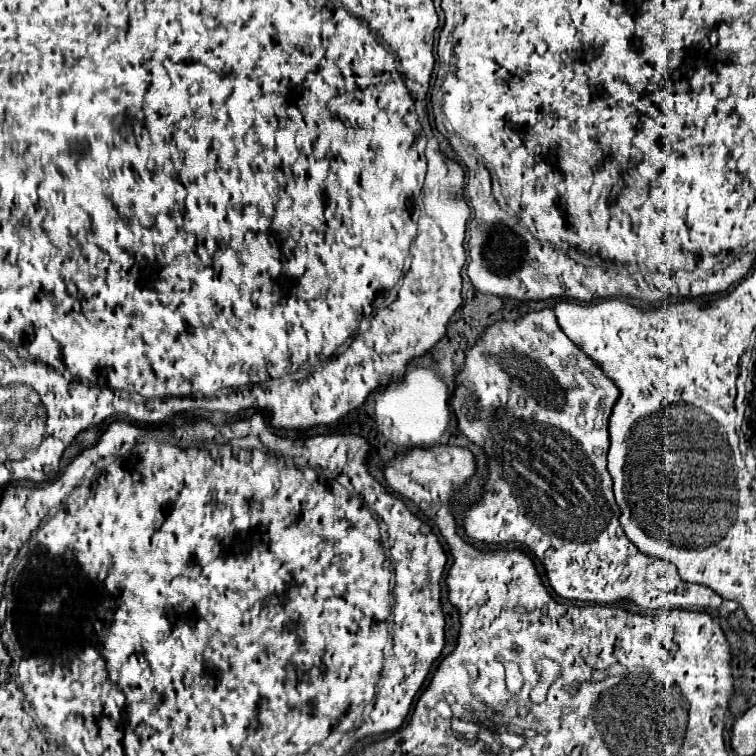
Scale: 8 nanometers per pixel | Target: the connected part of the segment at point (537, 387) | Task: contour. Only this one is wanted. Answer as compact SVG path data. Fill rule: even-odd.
M542 309L536 313L528 313L524 319L520 321L496 321L494 325L490 325L482 339L476 341L476 345L472 349L468 349L466 353L466 363L464 369L458 373L456 379L456 389L454 389L454 397L450 401L456 419L458 419L458 429L476 445L484 447L486 455L490 457L488 465L490 465L490 475L486 481L486 495L480 499L480 503L468 507L464 511L464 527L466 527L466 535L474 541L482 541L488 545L508 545L508 543L516 543L522 547L528 547L528 551L532 551L546 569L548 581L552 585L552 589L560 595L566 597L570 601L582 601L582 603L616 603L622 599L630 599L634 601L640 609L648 609L648 611L656 611L656 609L722 609L722 615L736 611L738 605L722 605L722 597L718 593L712 593L712 589L708 589L706 585L696 585L696 583L688 583L682 581L678 575L678 569L662 559L652 559L648 555L644 555L642 551L636 549L636 545L624 535L622 525L618 523L620 517L620 509L614 501L612 495L612 479L606 471L606 453L608 453L608 417L612 413L612 407L618 399L618 389L616 385L606 379L606 375L594 365L594 361L588 361L588 357L564 335L564 331L560 329L560 325L556 323L556 317L552 313L552 309Z

